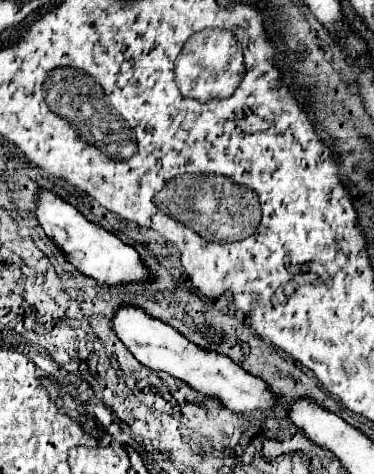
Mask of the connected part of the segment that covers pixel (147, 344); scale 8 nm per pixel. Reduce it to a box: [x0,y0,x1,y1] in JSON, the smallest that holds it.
[112,303,278,413]

